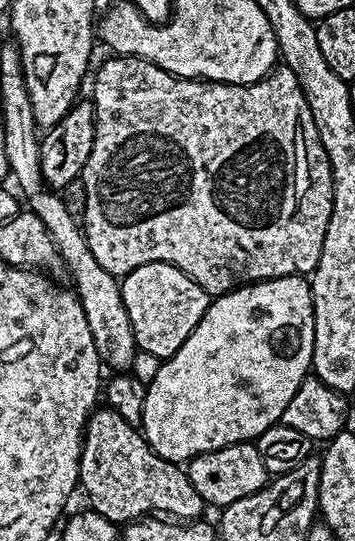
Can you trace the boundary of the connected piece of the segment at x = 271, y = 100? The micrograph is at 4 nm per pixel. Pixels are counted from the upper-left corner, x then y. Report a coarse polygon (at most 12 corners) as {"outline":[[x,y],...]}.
{"outline":[[282,65],[95,75],[81,226],[122,277],[310,276],[329,157]]}

